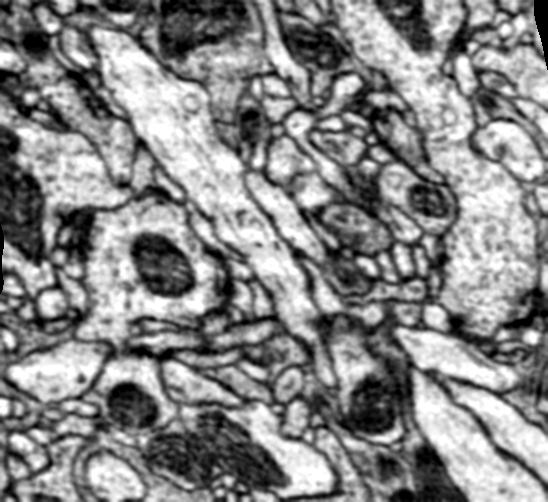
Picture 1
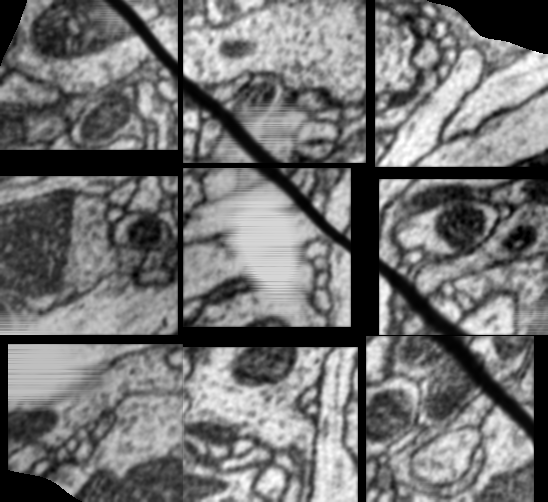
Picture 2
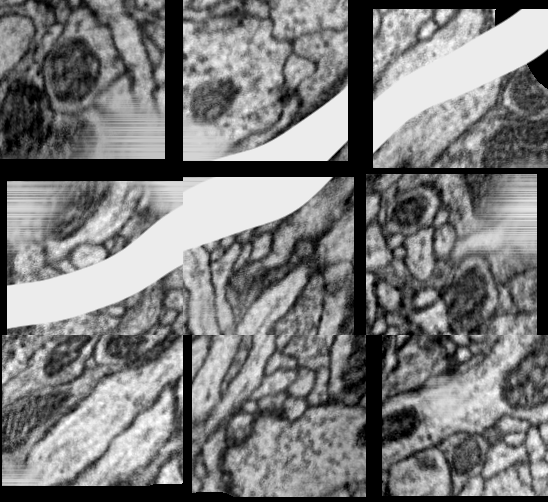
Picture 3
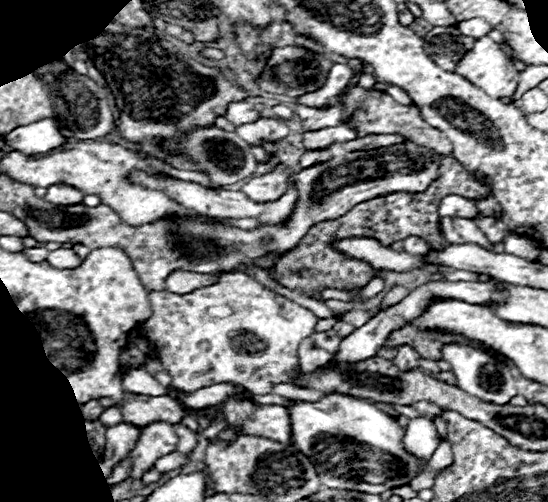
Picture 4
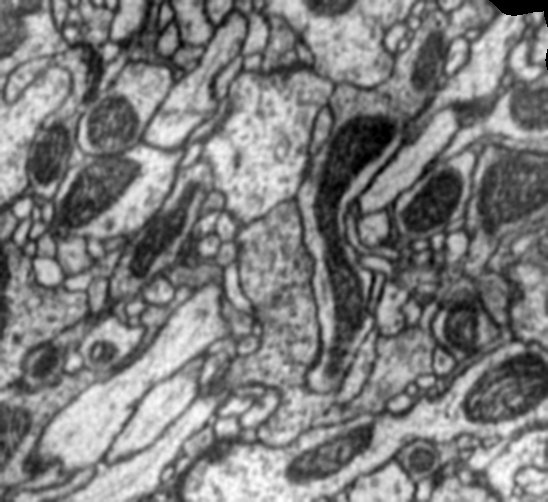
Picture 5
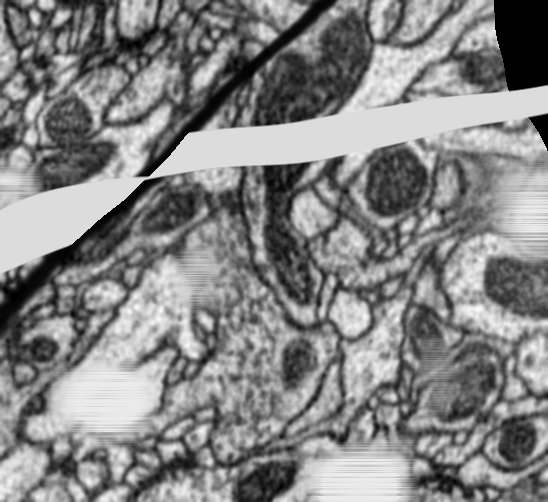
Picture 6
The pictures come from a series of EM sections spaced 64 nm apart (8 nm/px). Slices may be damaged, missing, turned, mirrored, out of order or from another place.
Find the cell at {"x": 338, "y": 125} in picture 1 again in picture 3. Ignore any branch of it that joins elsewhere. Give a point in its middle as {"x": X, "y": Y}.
{"x": 390, "y": 298}

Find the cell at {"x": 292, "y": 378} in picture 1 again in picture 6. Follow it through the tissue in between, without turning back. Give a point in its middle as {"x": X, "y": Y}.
{"x": 106, "y": 294}

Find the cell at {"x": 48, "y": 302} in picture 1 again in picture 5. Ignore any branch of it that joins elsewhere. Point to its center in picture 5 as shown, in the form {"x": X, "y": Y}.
{"x": 195, "y": 29}

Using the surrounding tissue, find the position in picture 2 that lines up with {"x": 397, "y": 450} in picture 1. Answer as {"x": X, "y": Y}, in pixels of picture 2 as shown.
{"x": 503, "y": 210}

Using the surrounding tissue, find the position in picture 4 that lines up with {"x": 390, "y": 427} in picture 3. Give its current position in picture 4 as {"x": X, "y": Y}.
{"x": 459, "y": 114}

